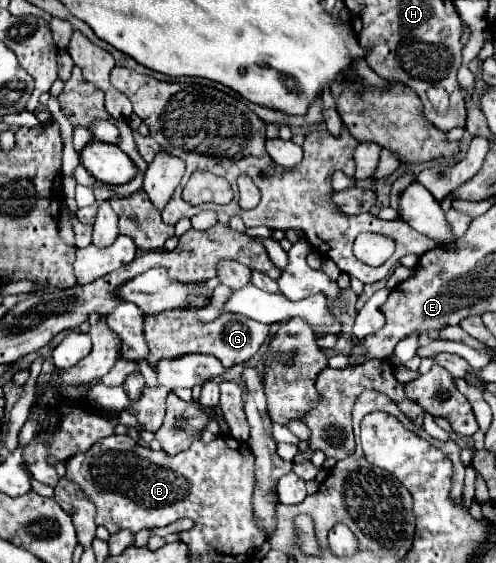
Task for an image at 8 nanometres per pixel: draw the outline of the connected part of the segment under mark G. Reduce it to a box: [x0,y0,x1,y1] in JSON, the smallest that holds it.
[145,308,269,368]

